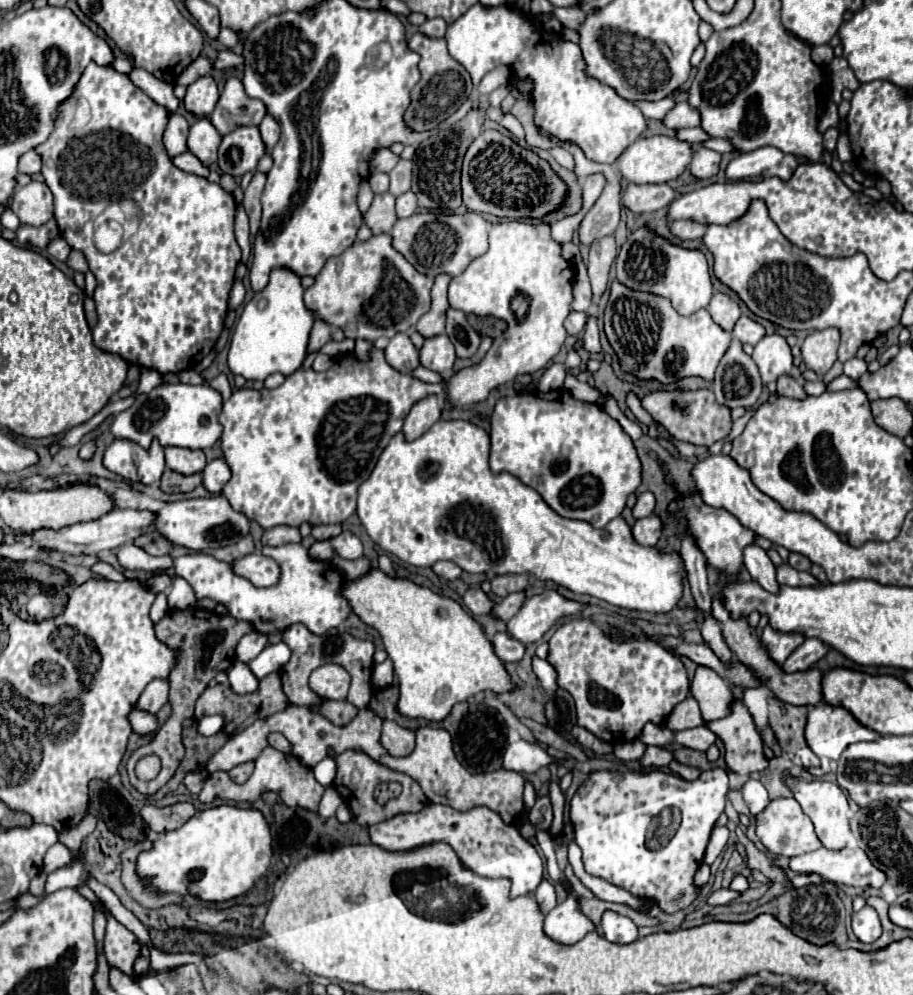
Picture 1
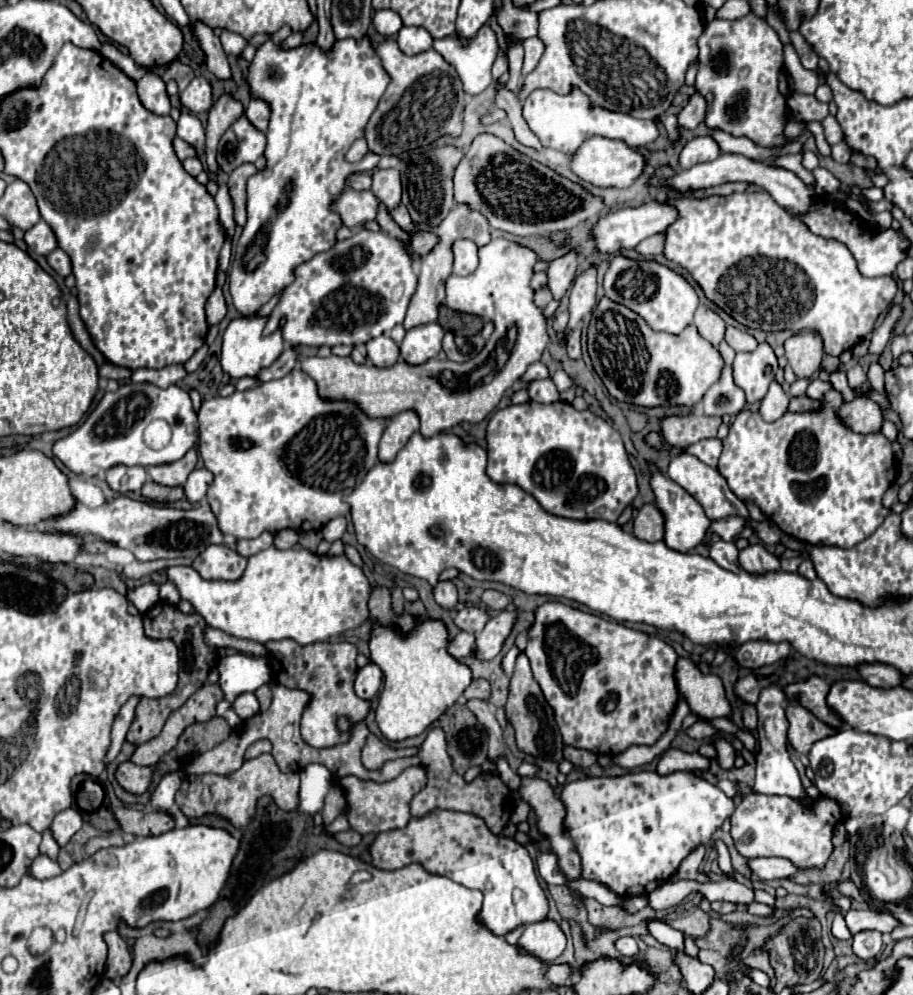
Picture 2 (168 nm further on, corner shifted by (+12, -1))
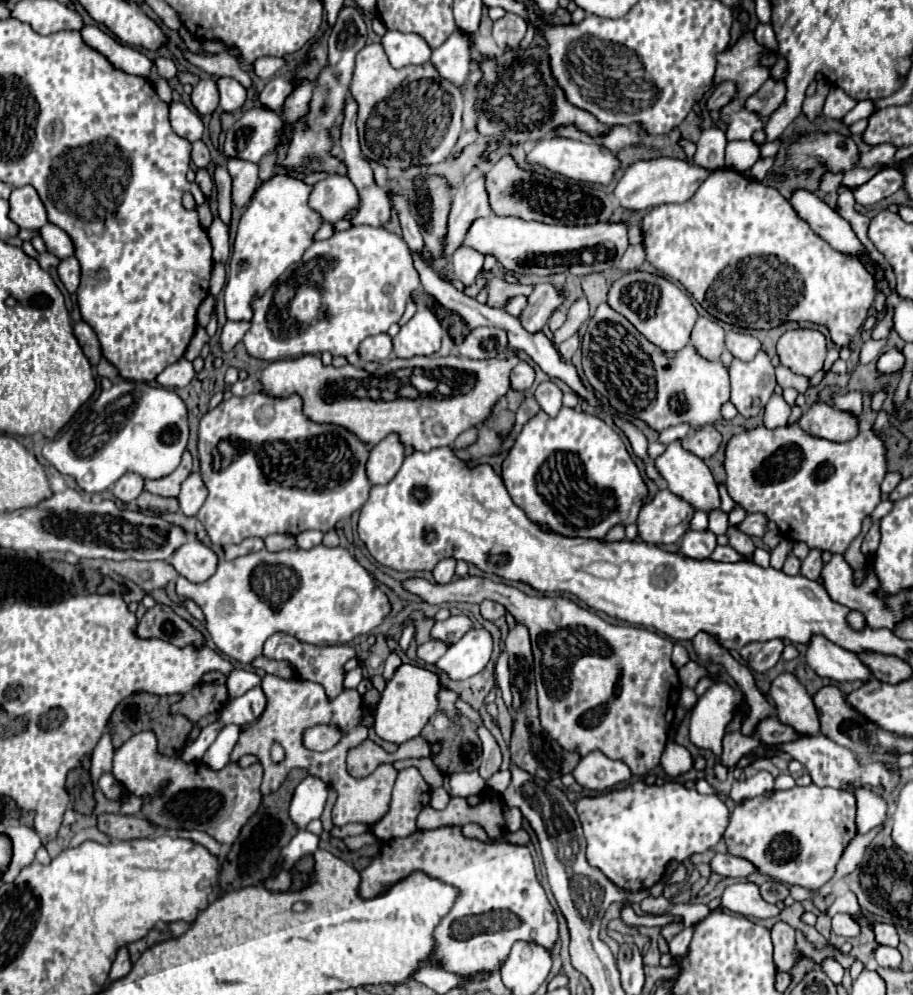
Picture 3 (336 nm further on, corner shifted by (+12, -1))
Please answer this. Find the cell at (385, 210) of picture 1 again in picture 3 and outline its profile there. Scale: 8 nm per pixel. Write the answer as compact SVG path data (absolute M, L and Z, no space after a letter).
M330 176L320 180L310 194L310 206L320 212L326 222L340 222L350 210L360 204L358 190L348 176Z

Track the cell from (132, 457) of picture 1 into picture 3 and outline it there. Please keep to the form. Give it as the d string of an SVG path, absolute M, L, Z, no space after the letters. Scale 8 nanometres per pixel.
M124 474L112 488L114 496L122 502L132 502L138 498L138 494L144 490L144 480L138 474Z

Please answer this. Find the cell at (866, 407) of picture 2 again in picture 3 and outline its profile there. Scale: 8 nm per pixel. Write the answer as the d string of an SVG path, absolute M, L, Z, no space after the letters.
M814 402L798 420L798 424L814 436L834 440L834 442L846 442L858 436L860 432L860 420L858 416L850 412L842 412L830 404Z

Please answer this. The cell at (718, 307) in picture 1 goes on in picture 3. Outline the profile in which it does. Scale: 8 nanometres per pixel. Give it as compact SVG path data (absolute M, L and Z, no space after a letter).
M698 318L690 336L690 344L708 360L718 360L724 350L724 328L718 320Z

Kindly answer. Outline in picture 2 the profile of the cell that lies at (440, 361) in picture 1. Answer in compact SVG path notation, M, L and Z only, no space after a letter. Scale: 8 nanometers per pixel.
M430 322L426 326L414 326L414 330L406 332L400 344L400 356L408 364L422 364L438 356L438 352L442 350L442 338L444 328L438 322Z

